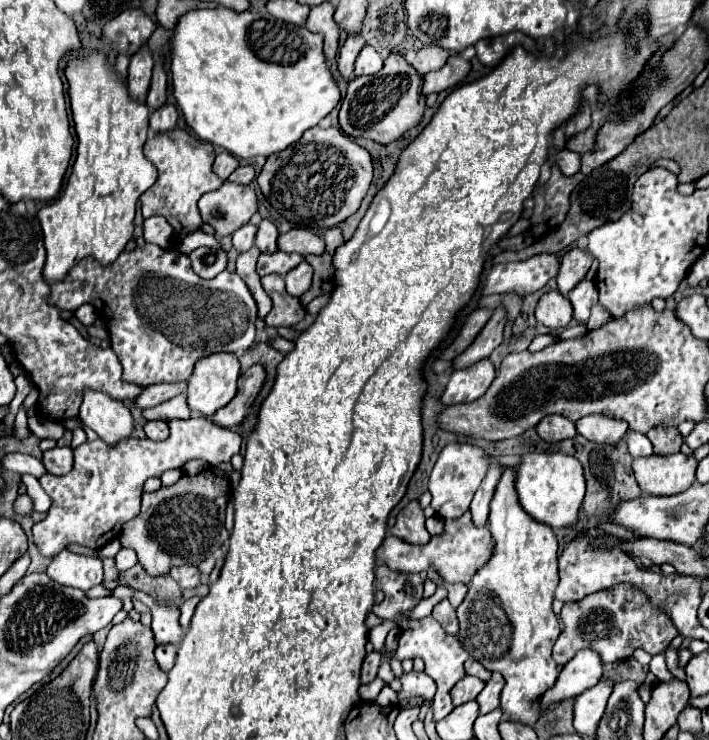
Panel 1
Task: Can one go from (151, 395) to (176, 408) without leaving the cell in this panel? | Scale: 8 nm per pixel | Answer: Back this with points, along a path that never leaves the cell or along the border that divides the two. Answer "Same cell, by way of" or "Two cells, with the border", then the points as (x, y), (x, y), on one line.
Two cells, with the border (142, 410), (162, 404), (162, 402), (171, 400), (174, 396), (179, 396), (181, 393), (186, 393)

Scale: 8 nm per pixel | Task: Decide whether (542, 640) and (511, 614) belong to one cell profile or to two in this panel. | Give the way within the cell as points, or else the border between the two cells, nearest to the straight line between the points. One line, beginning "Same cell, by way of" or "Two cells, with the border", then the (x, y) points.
Same cell, by way of (536, 617)

